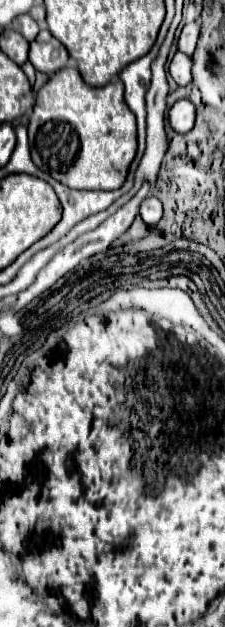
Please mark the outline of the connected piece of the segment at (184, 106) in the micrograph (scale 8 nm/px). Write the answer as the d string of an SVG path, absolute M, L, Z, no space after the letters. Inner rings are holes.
M188 98L178 100L172 106L172 110L168 112L168 120L170 120L170 126L176 132L188 132L188 130L192 130L194 120L196 120L196 106L194 106L194 102L188 100Z

